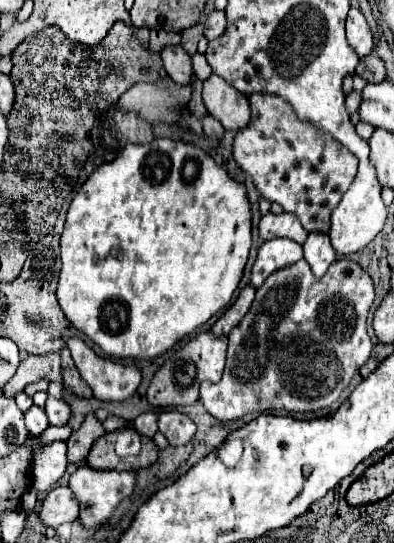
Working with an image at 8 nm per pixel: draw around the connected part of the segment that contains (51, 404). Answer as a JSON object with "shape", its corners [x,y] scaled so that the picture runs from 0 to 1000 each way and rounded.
{"shape":[[[122,729],[122,737],[117,737],[117,762],[122,762],[122,773],[127,773],[127,781],[132,785],[157,785],[157,781],[168,781],[173,773],[178,773],[178,748],[152,733],[132,733],[132,729]]]}

